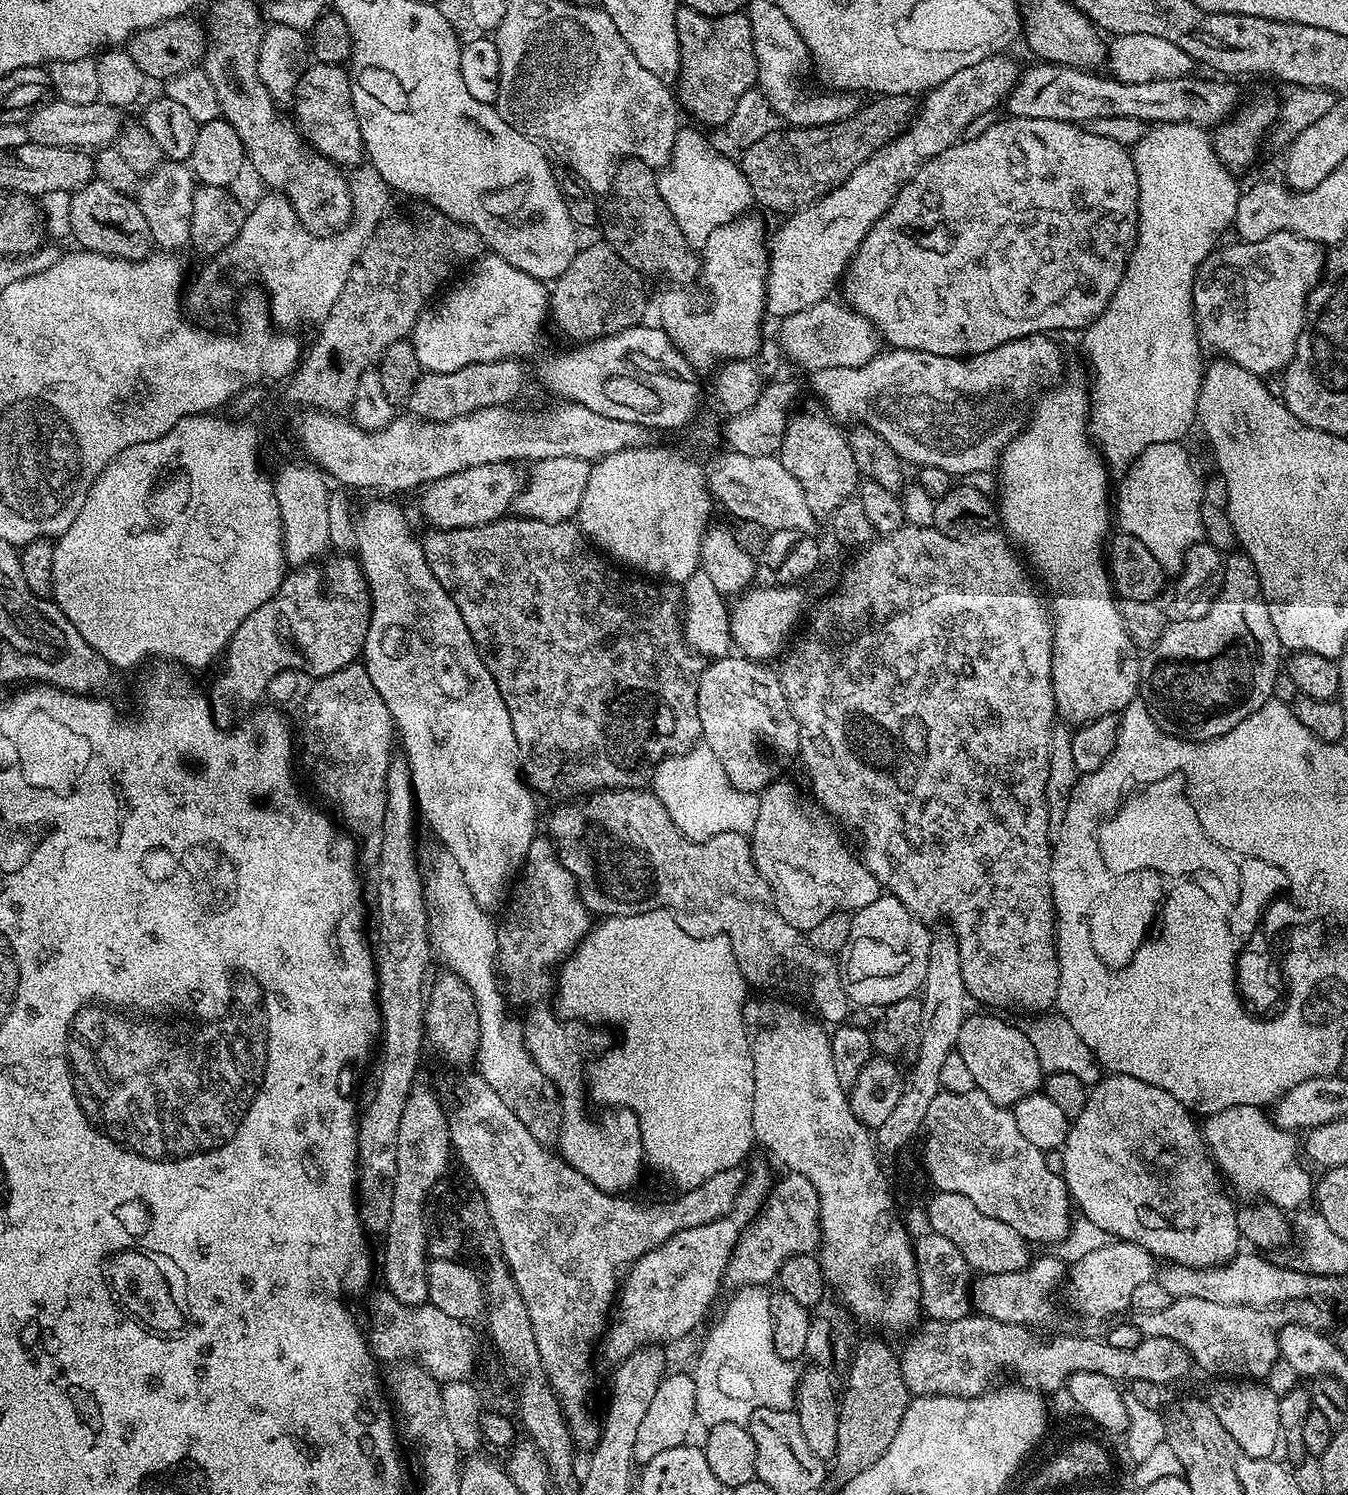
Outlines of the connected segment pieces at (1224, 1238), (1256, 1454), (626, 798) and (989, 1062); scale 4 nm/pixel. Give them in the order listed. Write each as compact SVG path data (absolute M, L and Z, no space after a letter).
M1115 1074L1105 1075L1089 1091L1088 1101L1082 1114L1071 1121L1068 1137L1065 1138L1062 1147L1062 1155L1064 1154L1062 1175L1071 1196L1071 1203L1078 1209L1079 1215L1094 1222L1107 1232L1109 1237L1116 1240L1129 1240L1132 1244L1141 1244L1145 1250L1164 1262L1190 1268L1217 1268L1227 1264L1241 1247L1239 1244L1242 1244L1242 1237L1236 1221L1238 1208L1237 1205L1232 1205L1231 1198L1224 1193L1225 1181L1217 1169L1216 1161L1208 1151L1208 1145L1204 1143L1201 1129L1192 1119L1194 1119L1193 1113L1185 1104L1178 1102L1174 1094L1166 1094L1166 1090L1158 1090L1158 1086L1150 1086L1138 1078Z
M1220 1378L1215 1383L1216 1385L1206 1393L1206 1399L1214 1410L1214 1414L1218 1414L1218 1422L1222 1422L1222 1426L1226 1426L1226 1434L1230 1434L1230 1438L1234 1438L1234 1442L1238 1442L1238 1446L1242 1446L1242 1450L1246 1454L1250 1454L1254 1458L1271 1457L1275 1453L1272 1451L1275 1450L1276 1443L1279 1445L1282 1440L1280 1419L1278 1418L1280 1397L1268 1389L1267 1383L1253 1382L1248 1378Z
M614 788L603 792L593 792L577 799L575 802L564 802L561 804L564 804L561 808L553 810L552 817L548 820L546 832L553 844L562 844L564 846L564 852L566 852L564 868L569 874L576 877L580 900L587 906L589 913L596 914L596 912L601 912L599 914L601 917L611 918L614 916L640 915L655 908L665 908L673 915L674 922L678 922L678 926L686 934L704 937L721 932L727 935L733 947L734 958L737 959L738 968L748 986L751 986L753 989L754 987L761 988L764 991L761 993L767 994L769 997L779 998L787 1003L795 1004L797 1008L804 1009L805 1012L828 1026L839 1026L849 1019L848 1008L850 1009L850 1001L846 990L842 986L839 963L829 953L814 950L814 946L808 944L807 935L799 932L794 926L790 926L790 922L786 922L786 918L782 918L782 914L774 906L772 889L760 877L758 870L754 866L752 861L752 841L745 833L727 832L726 834L718 834L714 838L699 842L686 840L682 833L676 829L671 818L666 814L666 808L662 806L662 802L657 798L656 793L639 788Z
M969 1015L962 1030L958 1030L954 1052L961 1055L963 1061L966 1062L976 1088L985 1091L987 1097L992 1098L996 1104L1013 1106L1020 1099L1041 1091L1046 1073L1040 1068L1038 1055L1035 1053L1034 1046L1031 1045L1030 1038L1024 1033L1023 1027L1016 1026L1015 1028L1014 1025L1007 1024L1006 1021L999 1020L996 1016Z

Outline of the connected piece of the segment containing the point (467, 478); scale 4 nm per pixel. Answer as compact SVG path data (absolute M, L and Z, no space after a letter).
M490 462L482 466L470 466L466 470L458 470L458 474L450 474L441 480L434 480L423 489L424 497L420 500L420 512L424 520L433 529L442 528L473 528L489 524L501 519L515 505L516 497L520 495L526 484L526 476L520 473L515 463Z

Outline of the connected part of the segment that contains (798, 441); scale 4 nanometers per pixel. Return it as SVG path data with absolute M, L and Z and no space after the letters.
M815 407L805 412L797 411L789 419L784 437L780 439L778 457L781 464L798 480L811 513L817 521L824 522L832 517L838 506L842 506L847 496L857 491L862 477L854 462L854 454L850 454L847 435L843 431L840 433L841 425L823 407Z

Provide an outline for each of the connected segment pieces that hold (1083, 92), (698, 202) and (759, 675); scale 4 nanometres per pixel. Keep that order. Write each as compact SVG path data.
M1047 62L1033 63L1033 68L1025 67L1010 90L1006 101L1007 115L1022 118L1046 118L1047 120L1067 120L1069 122L1087 122L1094 118L1138 118L1149 125L1157 124L1193 124L1195 128L1215 129L1237 111L1235 83L1224 78L1199 80L1196 74L1182 78L1170 78L1158 82L1121 82L1111 75L1096 76L1095 71L1082 68L1067 68L1065 64Z
M681 127L677 131L672 157L658 176L658 190L666 206L670 206L670 214L674 214L674 222L678 222L678 230L682 230L686 242L694 250L700 250L714 230L745 215L754 201L750 182L746 182L746 174L742 174L739 163L719 156L695 132L697 129L692 128Z
M731 654L720 659L713 659L705 663L698 682L698 722L703 743L722 762L722 770L726 770L726 778L738 790L759 794L773 783L772 760L760 748L769 748L780 756L795 757L800 750L800 735L798 726L784 700L784 693L780 687L780 677L777 669L767 663L750 660L743 654Z

